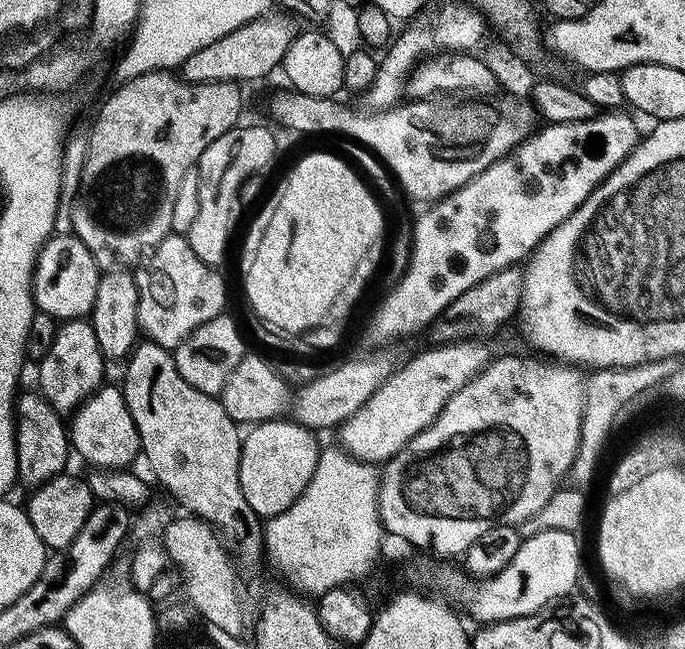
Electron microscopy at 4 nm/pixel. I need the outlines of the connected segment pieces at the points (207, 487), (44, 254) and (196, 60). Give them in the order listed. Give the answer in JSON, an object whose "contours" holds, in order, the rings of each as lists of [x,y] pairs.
{"contours":[[[[140,342],[135,345],[127,357],[128,369],[124,372],[122,387],[126,406],[130,410],[130,418],[134,418],[134,426],[138,430],[140,450],[143,459],[148,459],[152,472],[156,475],[155,483],[165,488],[185,513],[197,516],[211,524],[220,543],[228,550],[237,569],[252,576],[266,560],[264,546],[264,528],[261,517],[246,502],[246,494],[242,494],[240,481],[240,446],[242,428],[226,414],[219,398],[210,394],[202,394],[202,390],[194,390],[182,374],[178,374],[172,352],[167,348],[151,342]]],[[[53,234],[40,248],[36,268],[32,272],[32,299],[39,311],[50,314],[57,322],[79,320],[91,313],[98,292],[102,269],[94,254],[86,250],[75,234]]],[[[287,15],[271,16],[246,22],[238,30],[218,38],[218,42],[210,42],[210,46],[202,46],[202,50],[190,54],[182,65],[183,79],[191,84],[213,84],[222,80],[245,82],[260,80],[275,68],[277,71],[284,63],[286,50],[298,35],[298,28],[287,20]]]]}

